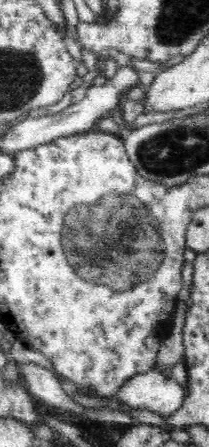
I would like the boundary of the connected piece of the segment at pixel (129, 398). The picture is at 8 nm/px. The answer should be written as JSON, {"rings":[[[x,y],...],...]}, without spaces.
{"rings":[[[155,364],[148,372],[128,378],[120,386],[120,390],[108,399],[114,399],[134,409],[148,409],[168,416],[180,408],[185,396],[184,390],[182,385],[172,380],[172,377],[166,377]]]}

